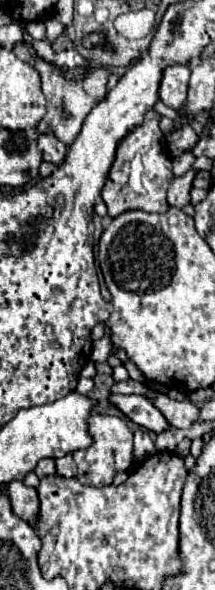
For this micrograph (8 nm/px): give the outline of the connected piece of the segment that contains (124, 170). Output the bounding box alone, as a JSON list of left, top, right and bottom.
[102,110,174,218]

